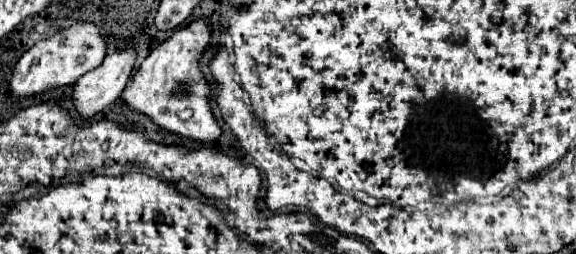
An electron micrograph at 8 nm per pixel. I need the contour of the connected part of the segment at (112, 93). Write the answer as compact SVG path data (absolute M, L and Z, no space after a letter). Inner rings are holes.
M127 47L107 55L95 71L89 71L85 77L79 77L73 91L75 109L83 117L91 117L103 111L115 99L119 99L131 77L135 59L137 51L133 47Z

